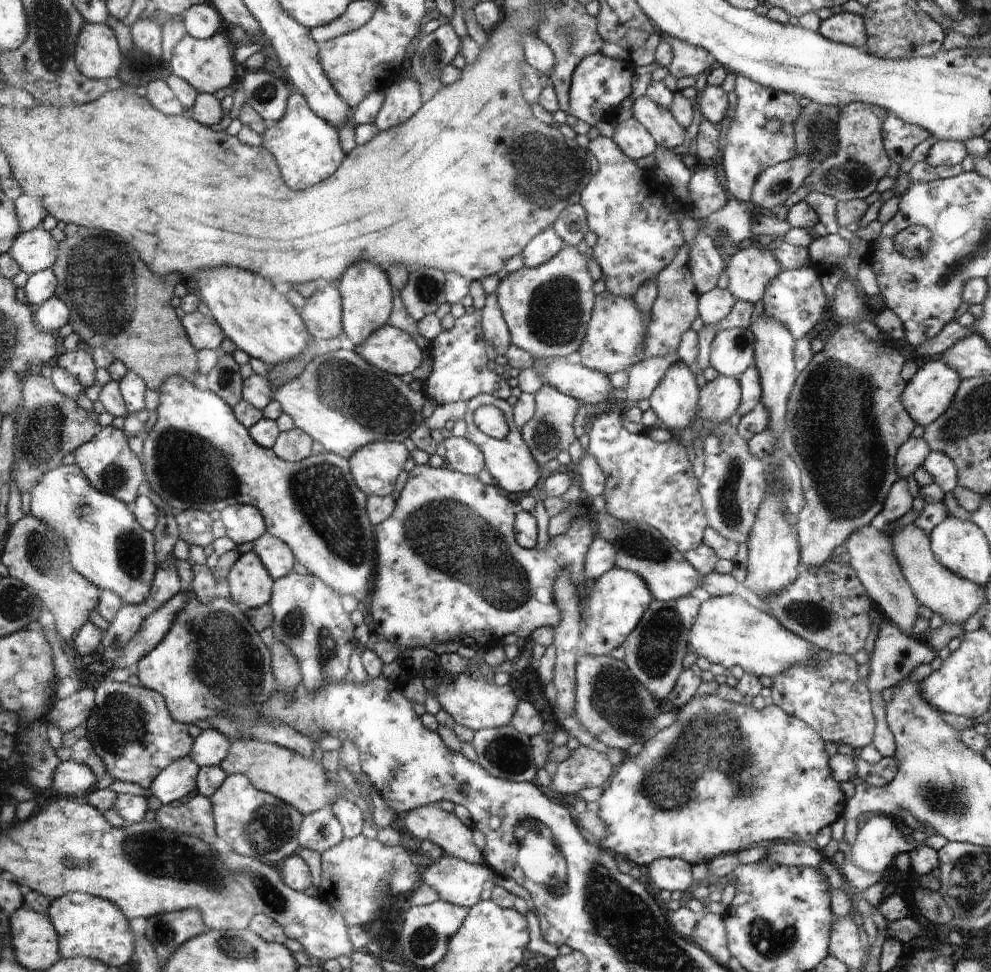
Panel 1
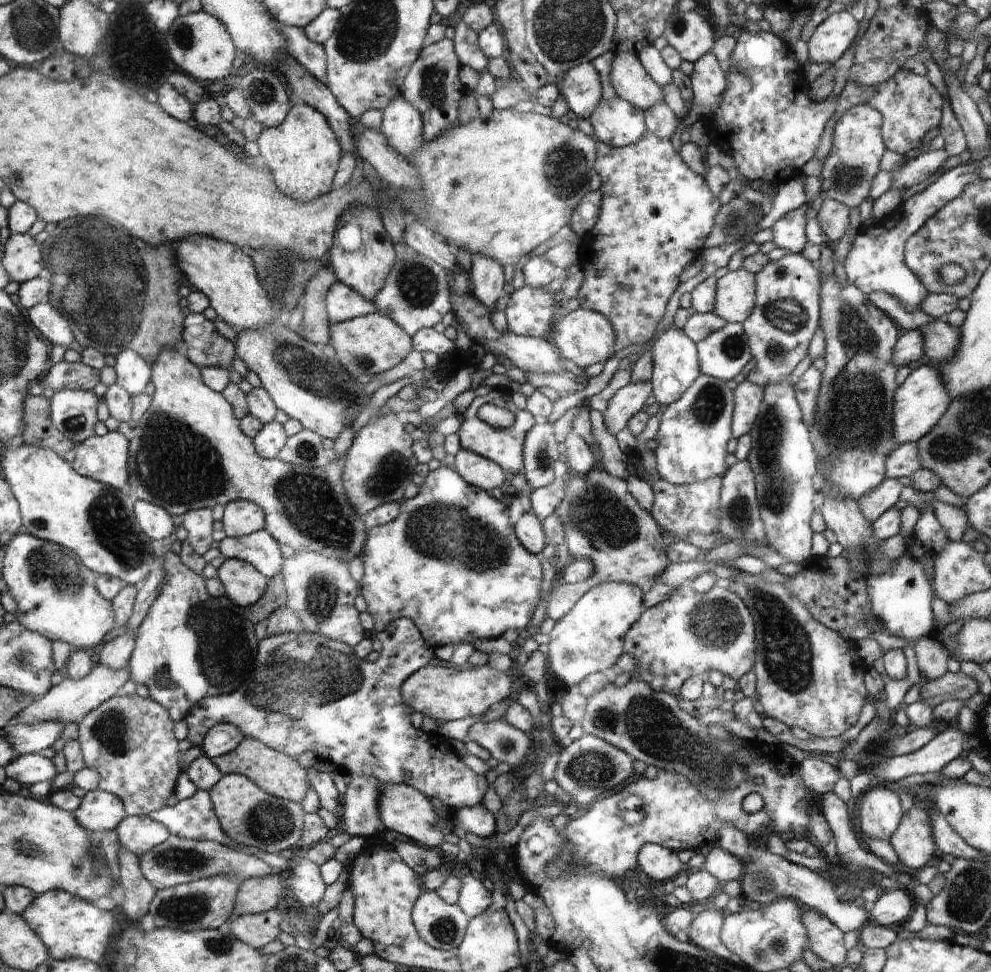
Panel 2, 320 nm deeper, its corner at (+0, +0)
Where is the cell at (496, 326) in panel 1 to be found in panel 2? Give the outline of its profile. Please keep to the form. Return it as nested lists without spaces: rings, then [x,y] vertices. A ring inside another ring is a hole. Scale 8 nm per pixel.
[[[474,253],[471,258],[472,267],[469,275],[472,292],[478,301],[492,310],[494,306],[500,305],[502,298],[508,296],[504,292],[506,278],[503,268],[501,264],[498,264],[498,261],[483,254]]]

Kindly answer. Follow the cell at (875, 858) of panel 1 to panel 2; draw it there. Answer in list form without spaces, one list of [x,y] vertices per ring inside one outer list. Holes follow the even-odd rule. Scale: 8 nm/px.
[[[872,787],[862,795],[860,828],[864,836],[886,839],[894,834],[902,822],[900,798],[887,787]]]

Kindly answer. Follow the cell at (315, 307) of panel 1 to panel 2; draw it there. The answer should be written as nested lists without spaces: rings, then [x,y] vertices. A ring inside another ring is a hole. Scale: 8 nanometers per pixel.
[[[338,280],[328,289],[325,305],[330,324],[377,312],[372,301]]]

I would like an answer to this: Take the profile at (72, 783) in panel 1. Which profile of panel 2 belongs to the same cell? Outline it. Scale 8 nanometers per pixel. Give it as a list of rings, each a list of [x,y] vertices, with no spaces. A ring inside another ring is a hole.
[[[42,754],[20,755],[6,767],[6,771],[9,778],[28,787],[58,776],[52,759],[44,758]]]

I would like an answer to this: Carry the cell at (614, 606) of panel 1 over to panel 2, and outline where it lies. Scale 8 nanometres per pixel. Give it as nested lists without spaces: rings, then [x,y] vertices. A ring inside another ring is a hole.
[[[607,582],[591,588],[578,603],[575,604],[567,615],[555,622],[549,633],[547,664],[555,676],[564,683],[564,687],[575,690],[575,684],[582,682],[586,676],[596,672],[610,673],[616,662],[624,654],[623,646],[626,642],[626,634],[632,626],[638,622],[643,614],[644,603],[642,587],[632,583]]]

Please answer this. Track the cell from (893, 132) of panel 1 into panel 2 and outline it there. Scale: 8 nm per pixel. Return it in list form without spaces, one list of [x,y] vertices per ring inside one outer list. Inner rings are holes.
[[[900,67],[892,78],[875,86],[875,92],[863,104],[870,105],[883,115],[882,135],[888,150],[904,155],[918,146],[924,134],[938,126],[942,116],[942,98],[928,76],[917,75]]]

